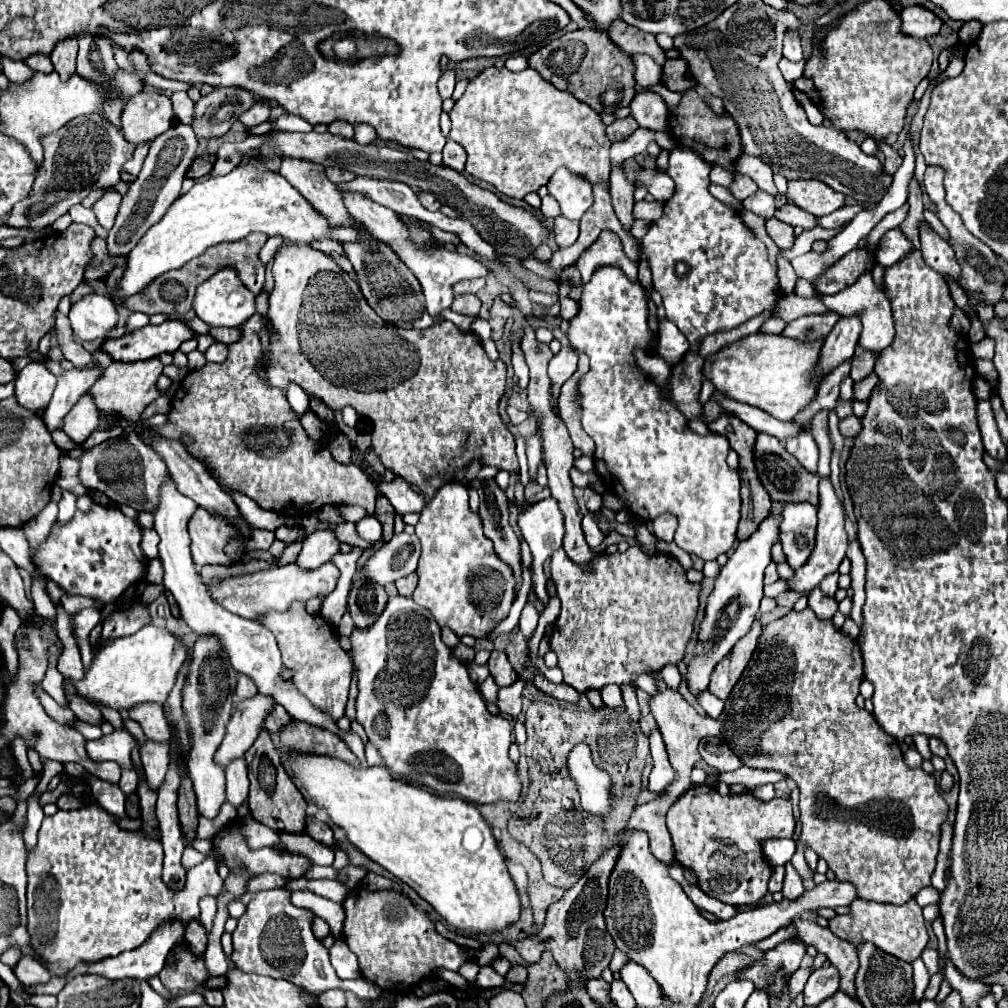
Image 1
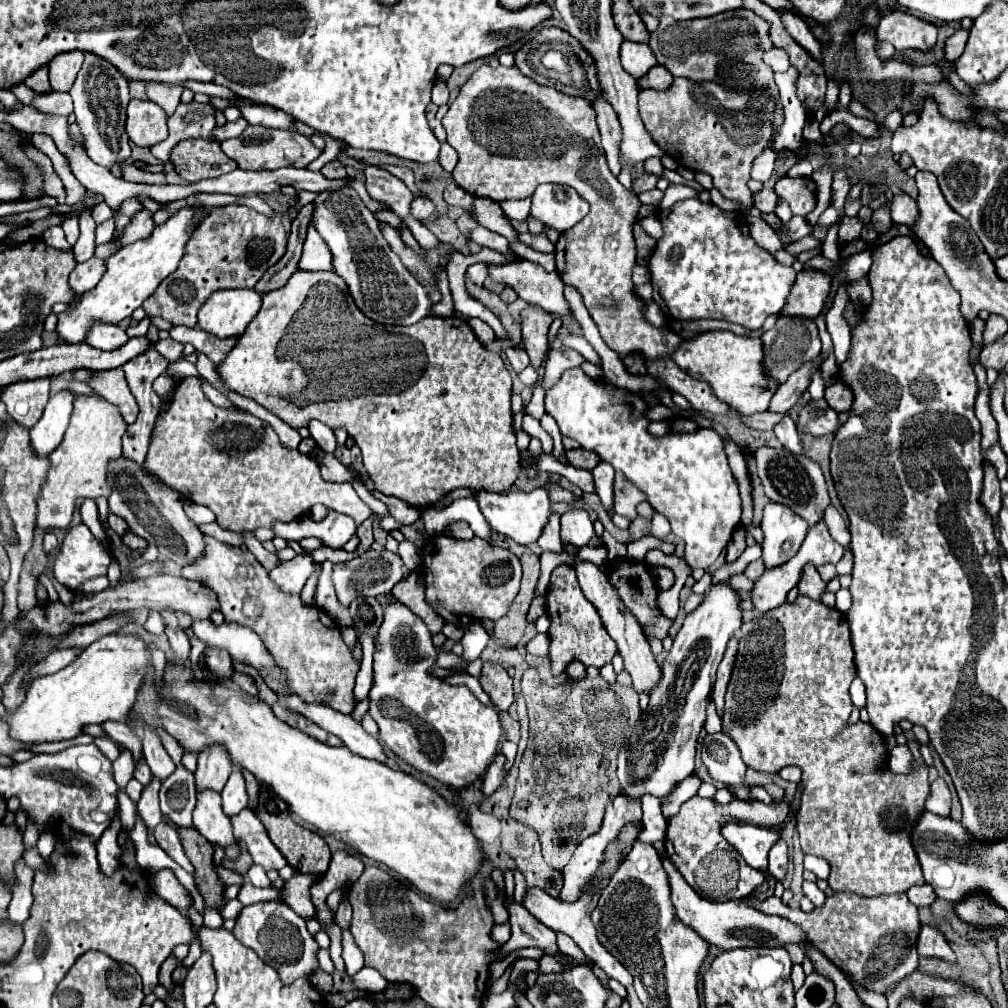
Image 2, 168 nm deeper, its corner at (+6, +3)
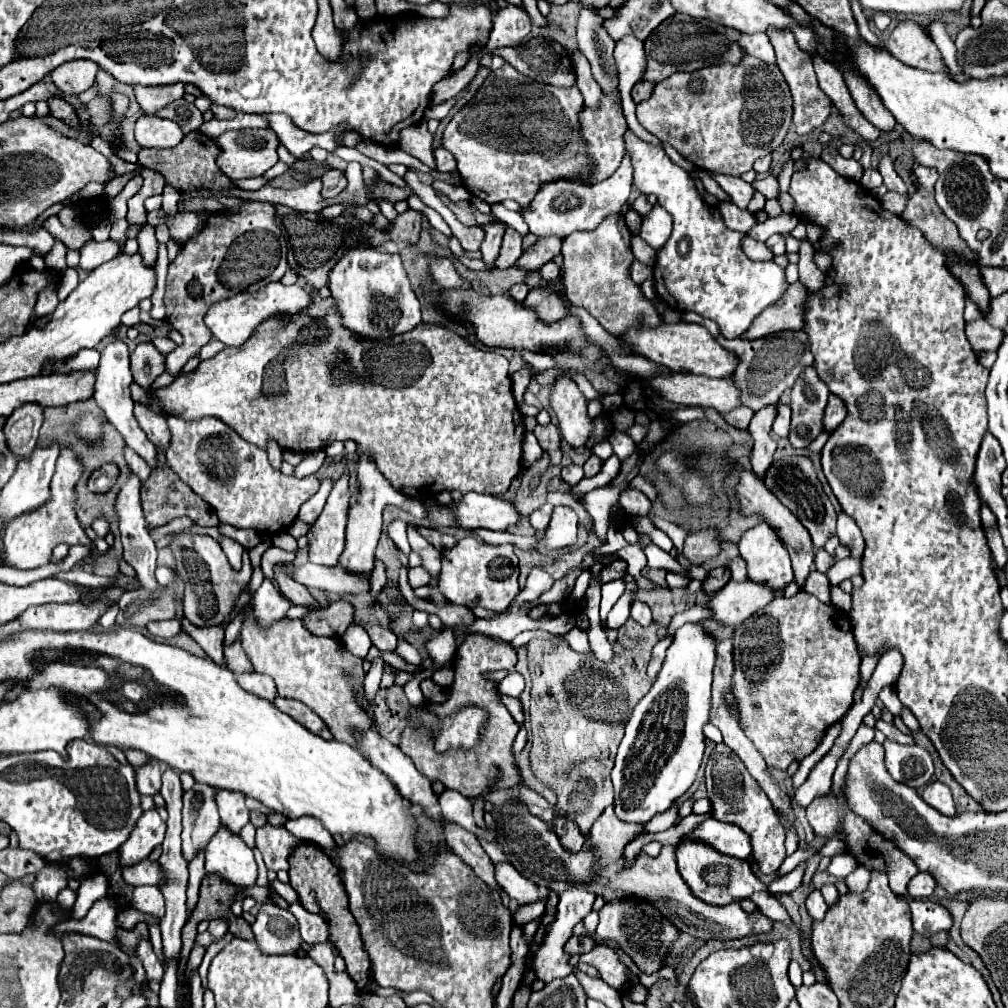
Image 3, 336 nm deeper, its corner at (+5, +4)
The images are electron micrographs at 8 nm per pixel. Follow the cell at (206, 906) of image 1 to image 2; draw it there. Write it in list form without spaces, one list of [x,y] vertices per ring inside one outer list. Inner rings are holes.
[[[159,823],[153,831],[157,844],[178,864],[180,864],[189,875],[195,877],[195,867],[191,865],[188,857],[183,851],[179,836],[174,828]]]

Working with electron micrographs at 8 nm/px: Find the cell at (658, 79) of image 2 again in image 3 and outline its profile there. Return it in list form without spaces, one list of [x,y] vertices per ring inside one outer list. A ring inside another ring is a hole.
[[[640,80],[640,82],[632,88],[632,100],[634,100],[634,104],[640,104],[642,100],[648,100],[648,96],[652,94],[652,88],[654,88],[652,82]]]

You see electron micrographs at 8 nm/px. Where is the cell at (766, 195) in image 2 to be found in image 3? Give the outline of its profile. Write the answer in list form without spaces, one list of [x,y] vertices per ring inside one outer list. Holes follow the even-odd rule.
[[[708,172],[708,174],[718,182],[720,188],[724,188],[724,192],[732,198],[732,202],[738,208],[747,209],[748,202],[752,200],[752,196],[756,192],[748,182],[744,182],[742,178],[736,178],[736,176],[718,176],[718,174],[712,174],[712,172]]]

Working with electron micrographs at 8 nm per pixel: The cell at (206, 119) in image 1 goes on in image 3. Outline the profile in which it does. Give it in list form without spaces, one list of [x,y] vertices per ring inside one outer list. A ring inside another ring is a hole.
[[[178,98],[172,104],[168,104],[166,108],[162,108],[162,112],[158,112],[158,116],[174,120],[176,124],[180,124],[184,128],[184,132],[194,132],[204,122],[202,112],[194,104],[186,102],[184,98]]]

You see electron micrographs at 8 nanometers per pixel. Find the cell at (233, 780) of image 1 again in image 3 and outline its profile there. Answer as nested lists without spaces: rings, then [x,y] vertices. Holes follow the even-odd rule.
[[[216,790],[216,804],[220,810],[222,826],[228,828],[232,834],[238,834],[242,826],[250,820],[250,810],[244,804],[246,796],[240,792],[222,792]]]

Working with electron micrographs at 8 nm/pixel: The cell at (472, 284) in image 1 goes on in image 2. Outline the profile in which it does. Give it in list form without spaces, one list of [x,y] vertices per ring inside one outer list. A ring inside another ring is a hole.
[[[475,263],[475,265],[469,265],[469,269],[467,269],[467,279],[471,279],[475,285],[483,285],[483,281],[485,281],[485,277],[487,277],[487,267],[483,265],[483,263]]]

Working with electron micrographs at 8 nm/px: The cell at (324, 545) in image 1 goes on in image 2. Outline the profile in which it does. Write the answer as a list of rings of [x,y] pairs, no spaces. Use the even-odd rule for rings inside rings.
[[[309,551],[295,555],[291,561],[281,561],[269,571],[271,579],[287,593],[301,593],[307,577],[313,571],[313,557]]]

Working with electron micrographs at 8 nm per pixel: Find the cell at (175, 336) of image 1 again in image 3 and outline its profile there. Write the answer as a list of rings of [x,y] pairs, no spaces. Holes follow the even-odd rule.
[[[82,350],[82,352],[78,352],[76,356],[72,356],[70,360],[66,360],[64,364],[62,364],[62,362],[52,364],[52,368],[54,368],[54,372],[90,370],[90,368],[96,368],[96,366],[98,366],[98,360],[100,360],[98,350]]]

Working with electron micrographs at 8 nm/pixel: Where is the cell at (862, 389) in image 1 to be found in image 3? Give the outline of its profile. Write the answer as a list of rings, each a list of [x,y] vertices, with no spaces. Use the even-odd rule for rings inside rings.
[[[830,394],[830,400],[828,400],[826,412],[824,412],[824,430],[826,432],[832,432],[844,420],[844,416],[846,416],[844,402],[838,396]]]

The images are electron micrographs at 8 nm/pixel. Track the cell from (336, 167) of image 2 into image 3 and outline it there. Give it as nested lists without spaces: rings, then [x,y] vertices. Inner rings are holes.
[[[328,170],[322,174],[320,180],[324,184],[324,188],[322,188],[324,198],[334,198],[346,188],[346,176],[342,170]]]

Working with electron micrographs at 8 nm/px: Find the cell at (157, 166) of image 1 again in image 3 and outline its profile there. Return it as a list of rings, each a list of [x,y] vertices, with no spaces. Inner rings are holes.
[[[146,224],[146,226],[138,232],[138,244],[140,244],[140,256],[142,256],[142,260],[146,260],[146,264],[156,264],[158,240],[156,240],[156,236],[154,236],[154,226]]]

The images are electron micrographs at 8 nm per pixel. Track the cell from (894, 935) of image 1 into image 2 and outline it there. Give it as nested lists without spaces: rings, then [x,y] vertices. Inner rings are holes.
[[[835,893],[833,897],[827,897],[823,907],[817,907],[811,913],[803,913],[801,909],[791,909],[787,905],[781,905],[781,899],[777,897],[767,897],[767,899],[755,899],[755,897],[745,897],[745,905],[759,909],[769,915],[779,915],[785,917],[797,925],[803,927],[803,931],[809,935],[809,939],[823,951],[827,959],[833,963],[841,965],[857,983],[865,985],[867,989],[873,989],[877,993],[887,993],[889,989],[895,987],[897,981],[907,977],[917,969],[917,933],[921,931],[921,921],[917,915],[917,907],[907,899],[905,893],[897,895],[885,895],[885,897],[859,897],[855,893]]]

